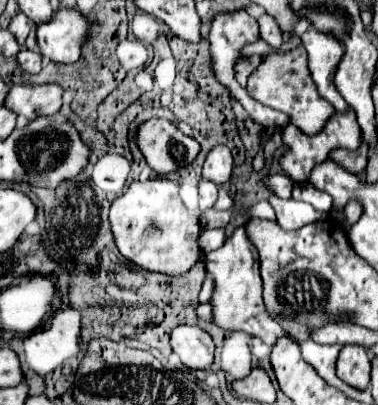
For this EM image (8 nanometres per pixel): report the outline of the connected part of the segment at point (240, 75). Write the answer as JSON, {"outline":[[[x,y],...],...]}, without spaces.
{"outline":[[[248,56],[248,58],[240,58],[234,64],[234,76],[238,80],[238,84],[244,88],[246,86],[246,78],[250,76],[250,72],[260,64],[260,56]]]}

